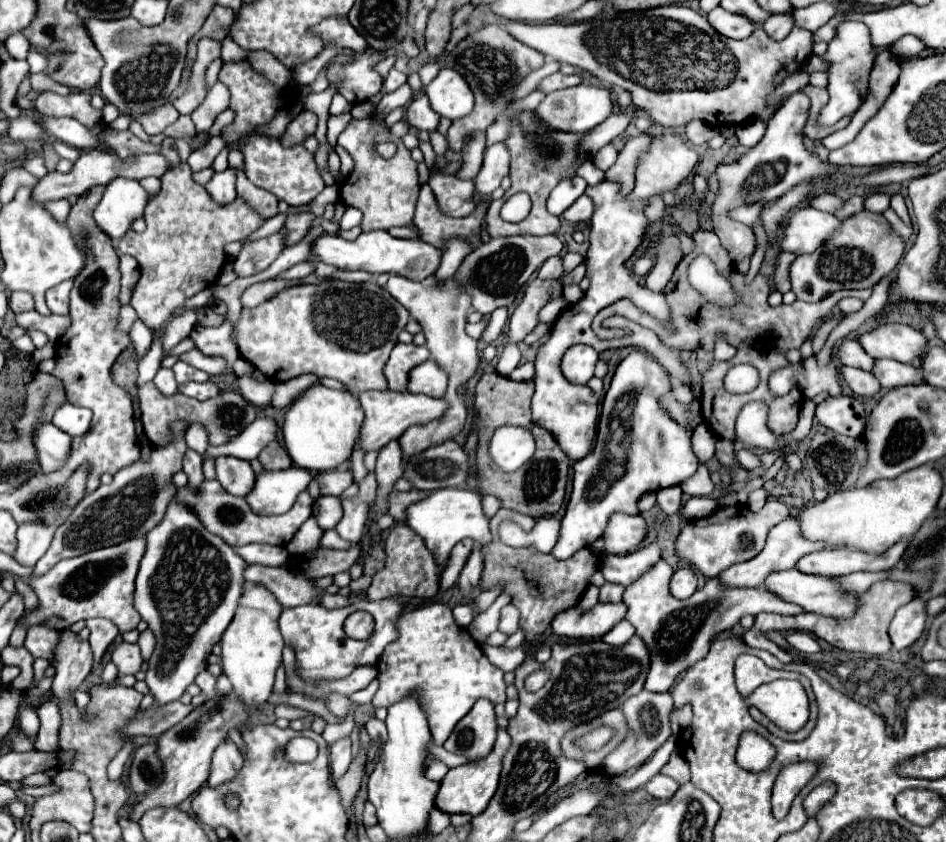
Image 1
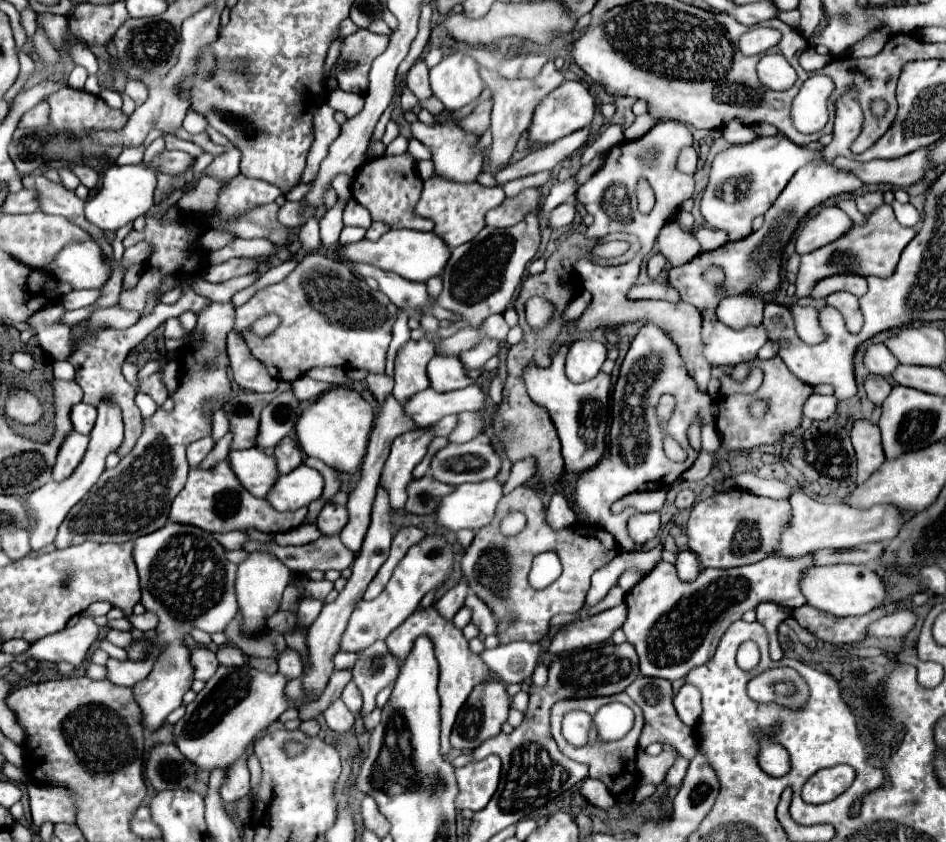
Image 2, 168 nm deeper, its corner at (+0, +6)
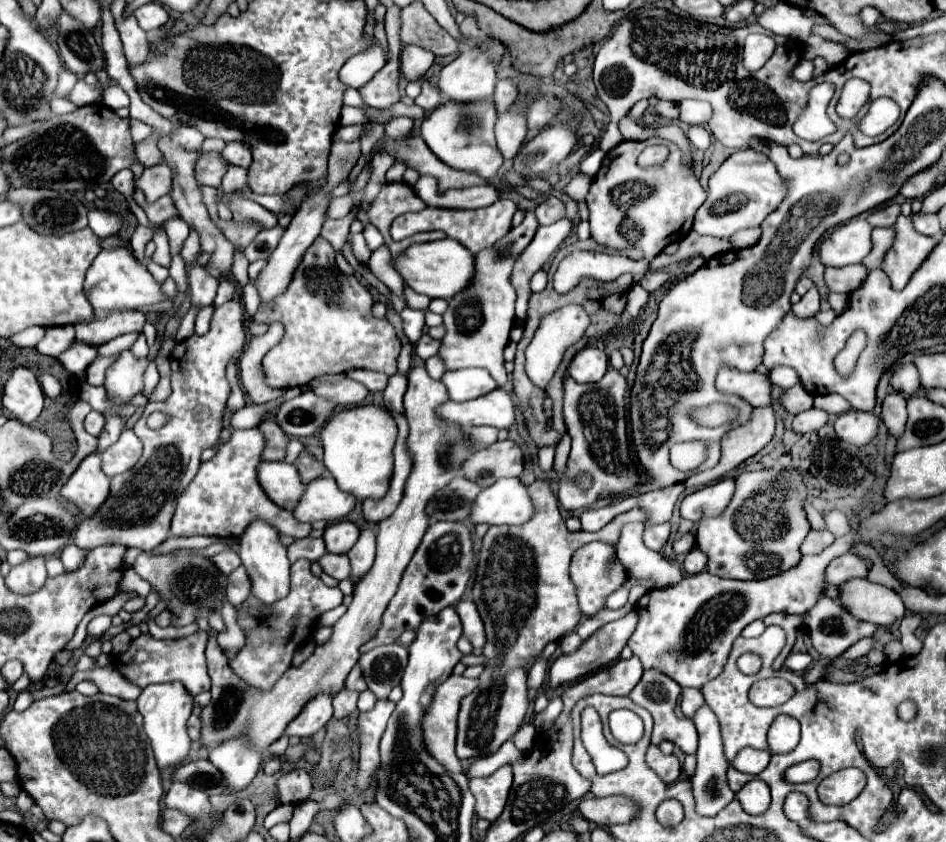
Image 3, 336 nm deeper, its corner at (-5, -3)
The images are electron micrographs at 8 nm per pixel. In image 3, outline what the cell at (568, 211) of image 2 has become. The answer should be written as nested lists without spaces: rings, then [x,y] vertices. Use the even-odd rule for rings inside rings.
[[[567,217],[553,223],[553,225],[539,227],[533,241],[529,243],[529,247],[515,261],[511,283],[517,291],[517,319],[519,321],[525,321],[525,317],[527,317],[527,307],[529,307],[527,303],[529,303],[529,297],[533,293],[529,287],[531,277],[547,265],[547,261],[557,251],[561,241],[569,235],[571,227],[573,225]]]

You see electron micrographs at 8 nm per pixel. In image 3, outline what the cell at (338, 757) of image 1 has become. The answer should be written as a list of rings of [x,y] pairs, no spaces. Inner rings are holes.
[[[349,689],[339,691],[333,697],[333,709],[335,709],[335,715],[333,717],[335,719],[349,717],[357,709],[357,699],[359,699],[359,693],[357,691],[349,691]]]

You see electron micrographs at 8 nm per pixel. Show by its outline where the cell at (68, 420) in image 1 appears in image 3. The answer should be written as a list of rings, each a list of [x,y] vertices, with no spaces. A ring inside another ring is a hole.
[[[91,411],[87,415],[87,419],[85,419],[85,429],[87,429],[87,433],[99,437],[101,431],[105,429],[105,417],[101,413],[97,413],[97,411]]]

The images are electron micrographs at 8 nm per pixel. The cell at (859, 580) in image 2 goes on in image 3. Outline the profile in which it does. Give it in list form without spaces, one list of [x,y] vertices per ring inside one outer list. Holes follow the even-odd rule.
[[[851,579],[847,585],[847,609],[859,621],[869,621],[875,625],[893,625],[897,619],[903,619],[905,605],[901,597],[879,583],[871,583],[869,579]]]

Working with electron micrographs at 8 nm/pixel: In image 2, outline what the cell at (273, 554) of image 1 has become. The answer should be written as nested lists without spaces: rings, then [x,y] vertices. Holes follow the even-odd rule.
[[[230,532],[230,534],[214,534],[222,544],[224,548],[228,550],[240,550],[250,538],[244,534],[244,532]]]

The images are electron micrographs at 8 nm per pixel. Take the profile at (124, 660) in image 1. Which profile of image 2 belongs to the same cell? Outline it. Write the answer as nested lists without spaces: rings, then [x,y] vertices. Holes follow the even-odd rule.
[[[108,630],[106,640],[110,640],[114,646],[122,646],[122,648],[132,646],[132,642],[134,642],[130,632],[120,632],[120,630]]]

